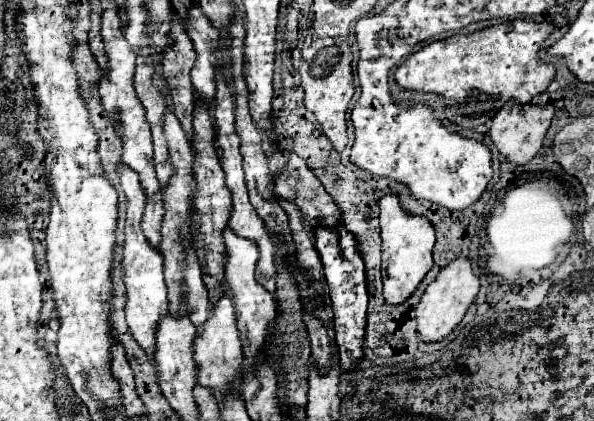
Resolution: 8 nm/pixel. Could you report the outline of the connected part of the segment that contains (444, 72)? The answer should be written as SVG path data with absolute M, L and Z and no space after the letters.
M508 20L474 34L456 34L446 40L432 42L422 50L418 50L416 54L412 54L394 72L394 80L404 90L440 94L446 102L446 118L452 124L458 124L462 128L478 128L480 124L486 124L490 118L494 118L498 108L504 106L506 102L514 100L518 104L528 104L530 98L542 94L548 88L548 84L554 78L554 66L542 64L538 60L538 50L550 32L552 24L548 22L538 24L532 20Z

